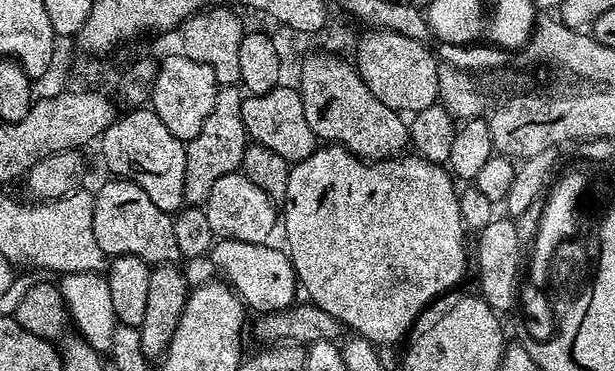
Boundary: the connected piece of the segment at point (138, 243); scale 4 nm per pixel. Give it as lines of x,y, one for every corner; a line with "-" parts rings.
116,176
108,179
93,194
93,231
102,255
126,254
150,264
173,264
178,261
173,218
155,208
151,196
139,184

